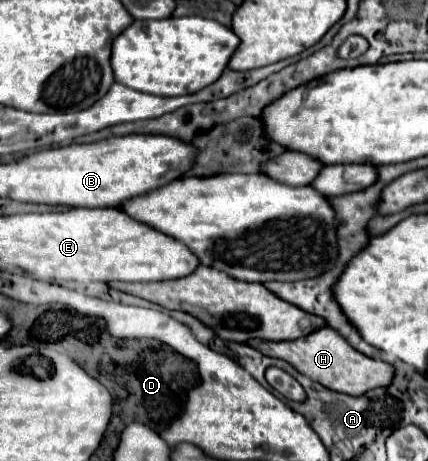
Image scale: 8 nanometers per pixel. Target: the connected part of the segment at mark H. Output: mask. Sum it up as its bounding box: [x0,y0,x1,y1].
[248,327,394,395]

